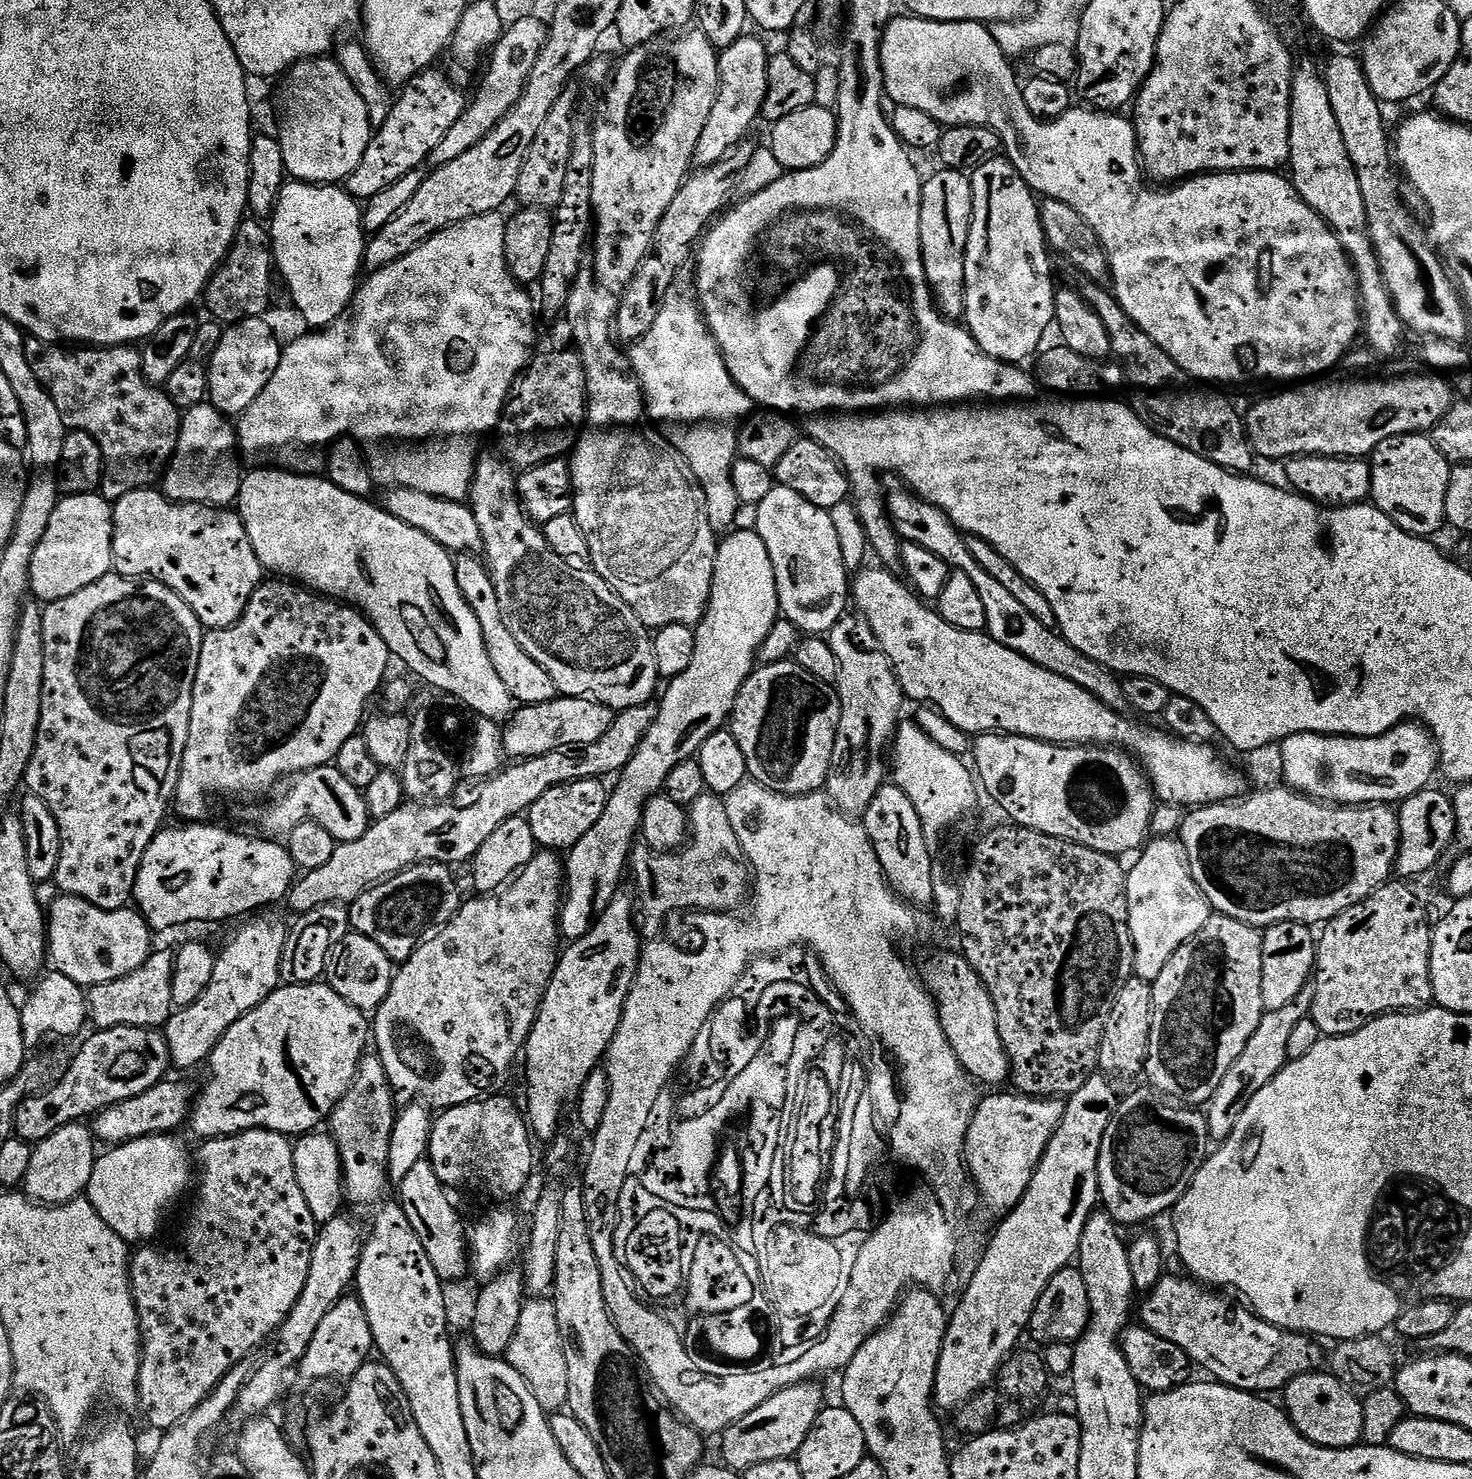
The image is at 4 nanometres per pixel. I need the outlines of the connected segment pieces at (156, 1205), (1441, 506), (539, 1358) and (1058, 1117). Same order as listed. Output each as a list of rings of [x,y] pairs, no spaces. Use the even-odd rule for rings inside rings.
[[[149,1134],[139,1136],[137,1140],[124,1140],[117,1148],[97,1159],[94,1170],[90,1174],[90,1182],[86,1189],[86,1198],[91,1201],[94,1210],[129,1245],[136,1246],[141,1242],[148,1242],[160,1228],[164,1220],[164,1211],[183,1194],[188,1188],[188,1156],[180,1149],[176,1140],[171,1140],[163,1134]]]
[[[1407,432],[1404,436],[1392,436],[1389,440],[1383,440],[1372,453],[1370,463],[1371,499],[1379,507],[1393,513],[1405,512],[1406,515],[1413,516],[1424,524],[1445,523],[1453,465],[1431,435]]]
[[[546,1298],[527,1299],[524,1307],[520,1309],[514,1338],[504,1353],[505,1360],[523,1373],[539,1405],[549,1414],[554,1414],[554,1411],[560,1409],[571,1397],[565,1354],[567,1346],[562,1340],[563,1325],[557,1314],[552,1301]]]
[[[1007,1090],[1001,1091],[1001,1096],[985,1095],[981,1099],[972,1125],[968,1131],[967,1167],[970,1169],[974,1186],[984,1195],[984,1200],[992,1208],[997,1208],[1000,1214],[1007,1213],[1016,1207],[1016,1203],[1023,1198],[1024,1192],[1030,1186],[1032,1175],[1040,1166],[1045,1152],[1048,1151],[1050,1138],[1058,1130],[1064,1117],[1065,1101],[1060,1098],[1045,1098],[1031,1094],[1015,1094],[1011,1096]]]

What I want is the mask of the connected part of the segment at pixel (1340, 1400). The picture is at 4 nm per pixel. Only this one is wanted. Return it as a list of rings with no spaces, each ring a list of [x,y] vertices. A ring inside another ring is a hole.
[[[1324,1370],[1296,1376],[1283,1389],[1282,1404],[1306,1439],[1313,1440],[1322,1448],[1355,1448],[1364,1439],[1364,1406],[1361,1397],[1356,1397],[1356,1392],[1343,1379],[1332,1376],[1327,1376]]]

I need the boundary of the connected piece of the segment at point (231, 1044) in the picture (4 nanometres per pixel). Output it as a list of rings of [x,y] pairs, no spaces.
[[[295,982],[285,983],[283,986],[275,988],[272,993],[265,998],[254,1010],[242,1014],[230,1030],[226,1030],[224,1037],[214,1046],[214,1050],[208,1056],[206,1069],[208,1068],[208,1081],[204,1084],[204,1089],[200,1092],[200,1097],[196,1100],[196,1109],[192,1112],[192,1132],[196,1136],[201,1136],[201,1141],[207,1142],[226,1136],[237,1136],[240,1132],[251,1132],[254,1128],[265,1128],[268,1132],[280,1132],[283,1136],[289,1138],[299,1138],[305,1134],[311,1133],[320,1124],[320,1119],[329,1117],[336,1103],[348,1092],[356,1077],[356,1071],[361,1060],[366,1054],[364,1047],[369,1047],[370,1034],[368,1038],[368,1020],[363,1011],[345,999],[328,982],[317,982],[315,984],[298,984]]]

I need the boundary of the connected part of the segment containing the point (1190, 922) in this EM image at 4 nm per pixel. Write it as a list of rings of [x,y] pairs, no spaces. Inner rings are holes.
[[[1162,836],[1149,839],[1140,854],[1136,865],[1130,868],[1126,876],[1130,930],[1136,947],[1134,972],[1143,980],[1155,981],[1177,950],[1194,934],[1198,934],[1202,926],[1206,926],[1214,909],[1192,872],[1188,852],[1179,838]]]

